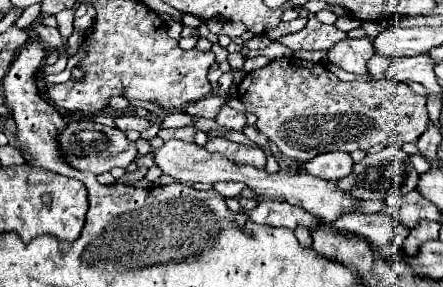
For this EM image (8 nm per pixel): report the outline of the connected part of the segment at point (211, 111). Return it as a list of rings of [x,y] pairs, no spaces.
[[[206,96],[206,98],[200,98],[200,100],[192,102],[192,104],[188,104],[188,106],[184,108],[184,112],[190,114],[190,116],[214,118],[214,116],[220,112],[220,108],[222,108],[224,102],[226,102],[226,100],[224,100],[222,96]]]

